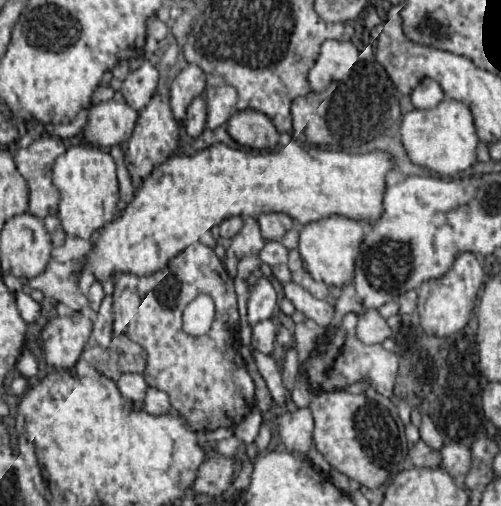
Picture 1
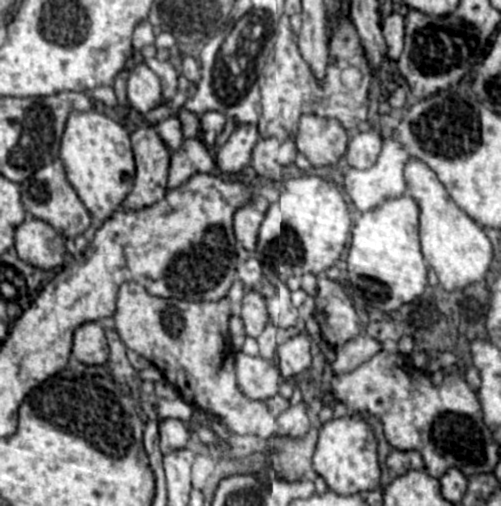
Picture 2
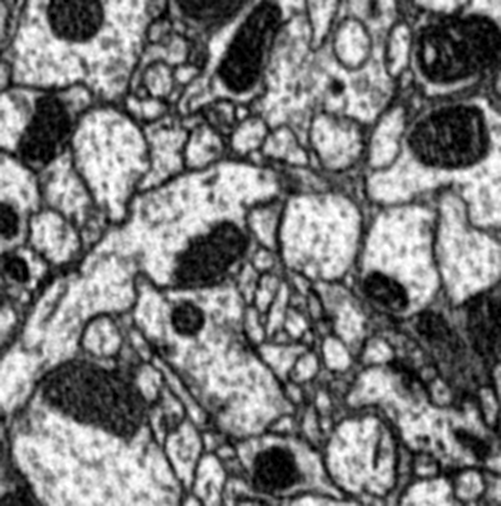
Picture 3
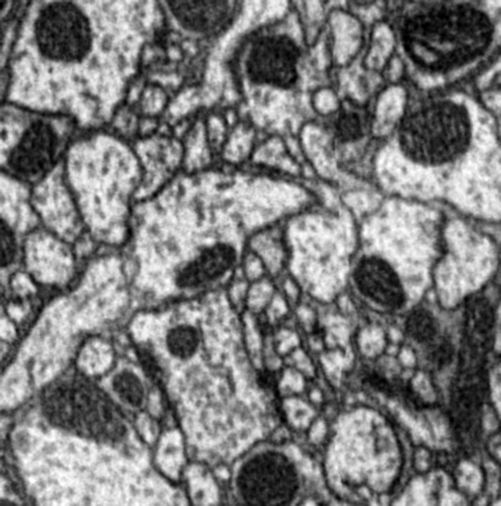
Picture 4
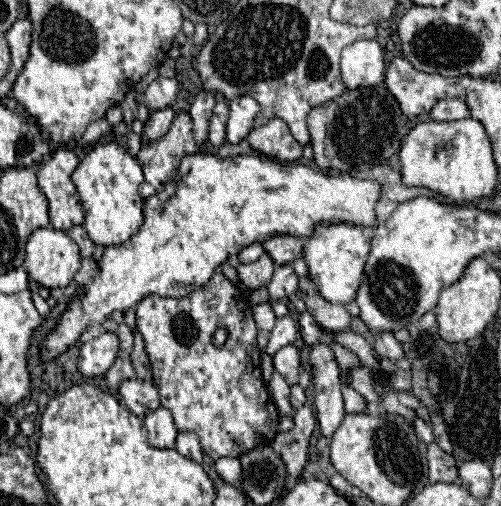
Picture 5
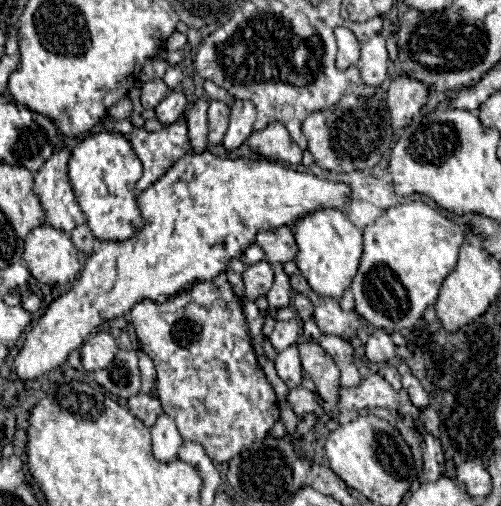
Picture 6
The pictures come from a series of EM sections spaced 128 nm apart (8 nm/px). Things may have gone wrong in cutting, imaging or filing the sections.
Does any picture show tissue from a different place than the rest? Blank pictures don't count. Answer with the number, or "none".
none

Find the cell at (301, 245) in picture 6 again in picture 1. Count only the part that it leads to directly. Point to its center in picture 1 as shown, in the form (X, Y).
(328, 249)

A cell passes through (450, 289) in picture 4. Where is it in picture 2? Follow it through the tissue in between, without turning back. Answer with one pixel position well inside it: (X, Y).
(454, 245)

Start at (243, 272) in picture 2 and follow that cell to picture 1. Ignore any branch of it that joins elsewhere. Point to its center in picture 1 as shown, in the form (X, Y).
(231, 227)

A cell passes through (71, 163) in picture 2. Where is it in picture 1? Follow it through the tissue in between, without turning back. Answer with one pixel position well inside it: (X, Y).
(87, 177)

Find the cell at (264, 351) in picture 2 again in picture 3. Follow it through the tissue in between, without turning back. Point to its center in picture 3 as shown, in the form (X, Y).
(275, 323)

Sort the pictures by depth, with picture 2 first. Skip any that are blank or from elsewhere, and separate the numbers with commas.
2, 3, 4, 6, 5, 1

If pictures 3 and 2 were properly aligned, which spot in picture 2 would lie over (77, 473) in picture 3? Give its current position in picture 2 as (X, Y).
(69, 486)

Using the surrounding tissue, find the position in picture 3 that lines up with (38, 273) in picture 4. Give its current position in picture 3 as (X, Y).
(46, 257)

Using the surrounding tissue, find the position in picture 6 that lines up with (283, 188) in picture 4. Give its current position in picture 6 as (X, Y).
(282, 178)

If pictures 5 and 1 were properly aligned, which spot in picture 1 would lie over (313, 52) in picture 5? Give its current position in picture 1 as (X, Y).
(294, 46)

